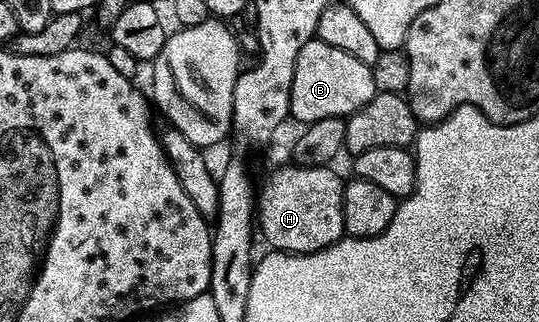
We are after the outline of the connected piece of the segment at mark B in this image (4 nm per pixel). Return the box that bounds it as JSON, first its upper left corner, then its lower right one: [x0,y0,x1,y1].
[289,37,376,125]

